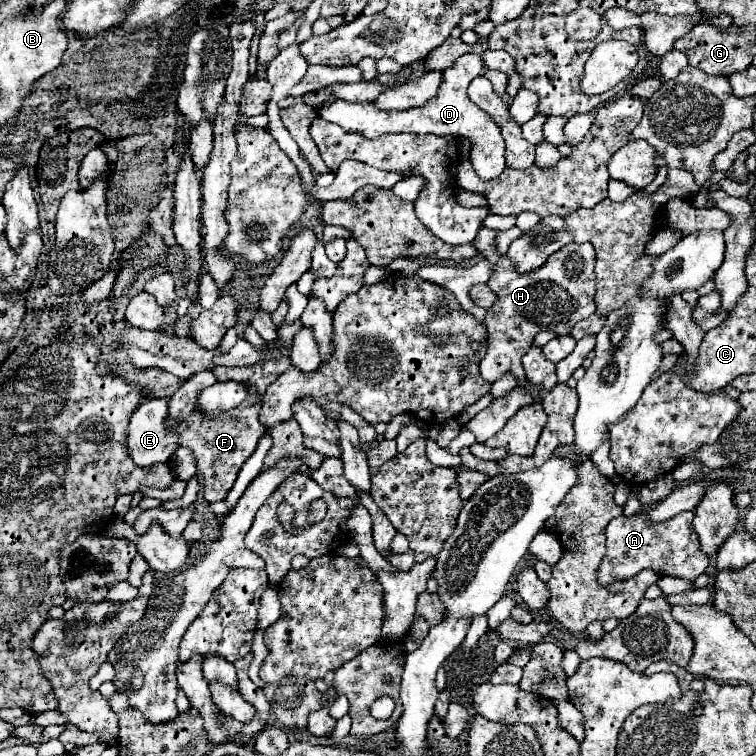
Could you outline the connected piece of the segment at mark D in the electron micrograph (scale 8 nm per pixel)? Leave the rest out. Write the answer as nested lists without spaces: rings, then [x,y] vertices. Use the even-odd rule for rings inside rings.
[[[459,58],[455,60],[455,66],[449,66],[443,70],[443,82],[439,88],[439,94],[431,98],[431,102],[425,102],[421,108],[411,110],[379,110],[373,102],[345,102],[339,100],[323,110],[319,110],[319,116],[339,124],[345,132],[355,132],[365,138],[377,138],[389,132],[409,132],[409,134],[435,134],[435,136],[465,136],[473,142],[475,154],[473,154],[473,168],[483,180],[497,178],[501,170],[505,170],[505,142],[500,128],[496,122],[487,116],[479,106],[471,102],[467,96],[469,86],[469,70],[459,70]]]

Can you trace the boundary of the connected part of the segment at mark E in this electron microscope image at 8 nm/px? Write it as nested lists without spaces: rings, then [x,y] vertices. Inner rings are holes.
[[[167,398],[145,400],[129,424],[127,448],[137,466],[153,466],[157,462],[169,462],[179,448],[179,434],[169,430],[167,422]]]

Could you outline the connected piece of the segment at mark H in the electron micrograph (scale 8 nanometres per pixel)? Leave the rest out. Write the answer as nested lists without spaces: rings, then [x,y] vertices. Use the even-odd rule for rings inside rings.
[[[481,226],[473,240],[479,254],[489,258],[493,264],[493,274],[487,286],[499,296],[485,316],[489,350],[479,364],[479,370],[487,382],[499,380],[509,370],[523,380],[525,372],[521,358],[527,354],[539,332],[553,330],[555,334],[569,334],[579,320],[595,312],[595,248],[591,244],[567,244],[551,254],[541,268],[519,274],[515,270],[515,262],[509,262],[507,256],[499,256],[495,250],[495,234],[495,230]]]

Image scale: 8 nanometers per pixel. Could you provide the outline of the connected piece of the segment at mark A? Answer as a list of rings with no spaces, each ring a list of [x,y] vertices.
[[[643,512],[635,516],[617,516],[607,526],[607,554],[599,564],[597,582],[601,586],[609,586],[611,582],[633,578],[645,568],[655,570],[661,576],[669,574],[693,582],[709,566],[707,554],[703,554],[699,548],[699,538],[691,524],[693,518],[693,512],[677,514],[667,522],[645,520]]]

